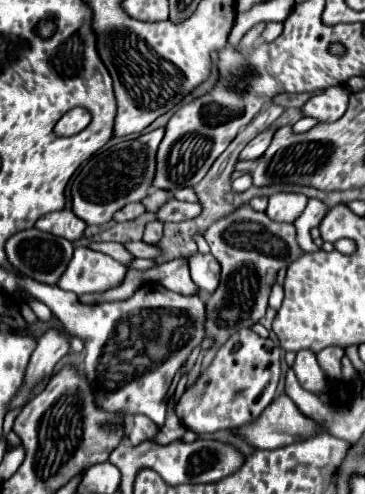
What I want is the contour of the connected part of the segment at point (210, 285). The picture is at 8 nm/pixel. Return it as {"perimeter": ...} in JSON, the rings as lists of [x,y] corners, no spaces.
{"perimeter":[[[196,252],[190,258],[190,274],[194,284],[204,294],[214,294],[216,286],[220,284],[220,264],[216,262],[216,258],[212,258],[212,254]]]}

